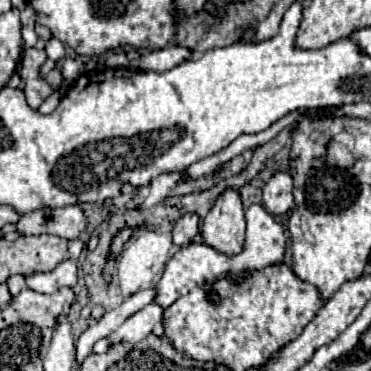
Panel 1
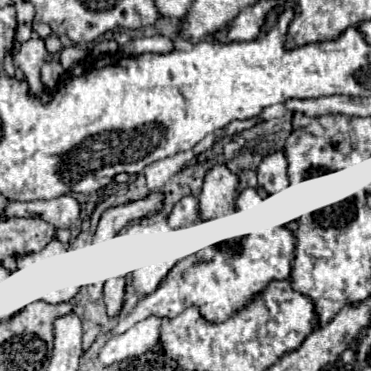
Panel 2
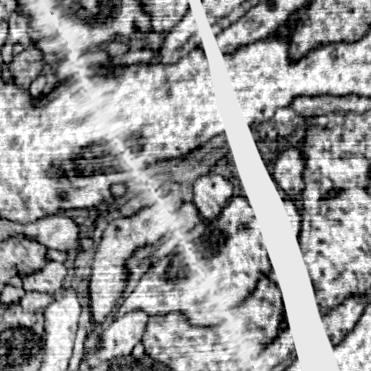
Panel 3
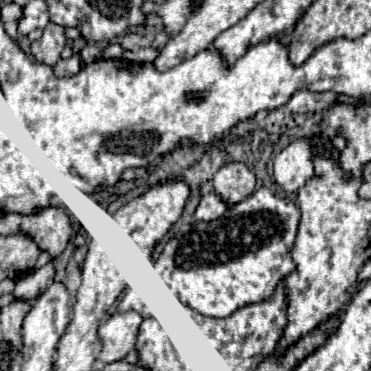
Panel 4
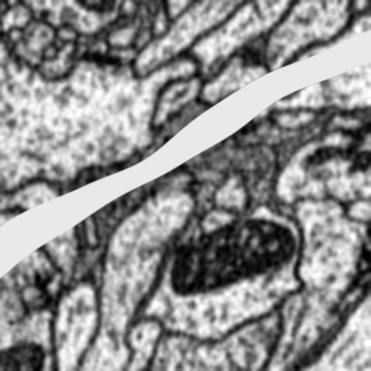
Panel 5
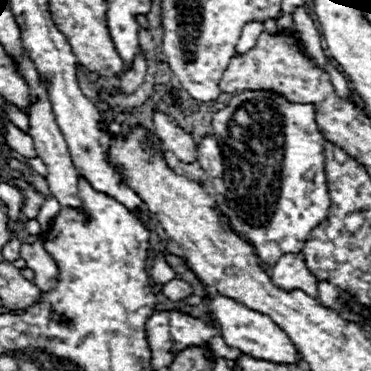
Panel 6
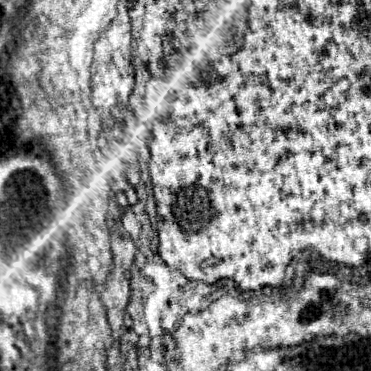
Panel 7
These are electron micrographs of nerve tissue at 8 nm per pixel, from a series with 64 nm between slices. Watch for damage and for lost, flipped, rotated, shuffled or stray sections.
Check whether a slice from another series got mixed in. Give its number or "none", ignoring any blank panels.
7

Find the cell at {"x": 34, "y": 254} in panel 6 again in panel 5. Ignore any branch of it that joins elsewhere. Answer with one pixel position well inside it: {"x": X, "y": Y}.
{"x": 52, "y": 69}

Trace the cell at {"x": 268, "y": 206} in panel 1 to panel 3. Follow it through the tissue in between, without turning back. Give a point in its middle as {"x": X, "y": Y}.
{"x": 288, "y": 172}

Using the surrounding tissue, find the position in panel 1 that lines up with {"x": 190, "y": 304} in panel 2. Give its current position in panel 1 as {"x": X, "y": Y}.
{"x": 186, "y": 295}

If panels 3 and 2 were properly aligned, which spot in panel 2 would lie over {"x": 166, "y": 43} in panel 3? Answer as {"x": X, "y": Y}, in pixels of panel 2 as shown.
{"x": 167, "y": 33}

